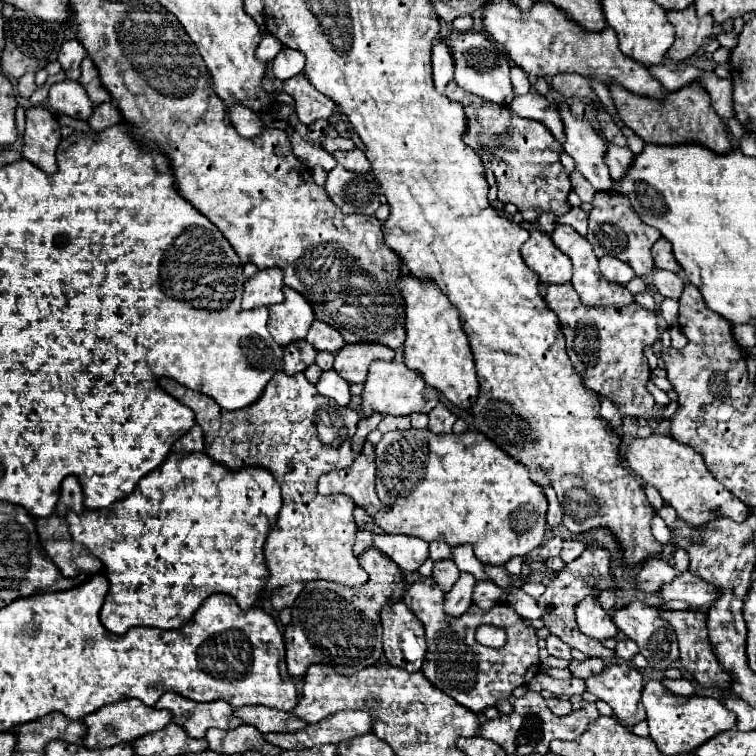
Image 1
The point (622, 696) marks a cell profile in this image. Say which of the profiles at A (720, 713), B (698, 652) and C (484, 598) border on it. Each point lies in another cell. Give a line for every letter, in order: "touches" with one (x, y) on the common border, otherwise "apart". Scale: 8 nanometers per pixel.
A: touches (642, 703)
B: apart
C: apart

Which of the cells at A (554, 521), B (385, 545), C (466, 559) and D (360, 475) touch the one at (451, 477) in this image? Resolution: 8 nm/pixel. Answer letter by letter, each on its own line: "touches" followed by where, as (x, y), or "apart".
A: touches (547, 509)
B: touches (404, 534)
C: touches (471, 549)
D: touches (375, 485)

